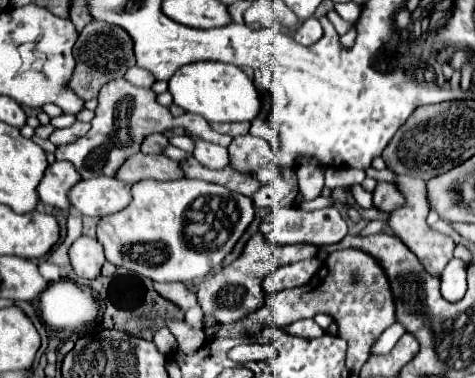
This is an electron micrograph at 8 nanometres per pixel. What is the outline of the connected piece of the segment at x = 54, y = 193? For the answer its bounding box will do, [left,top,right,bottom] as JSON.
[37,161,81,211]

